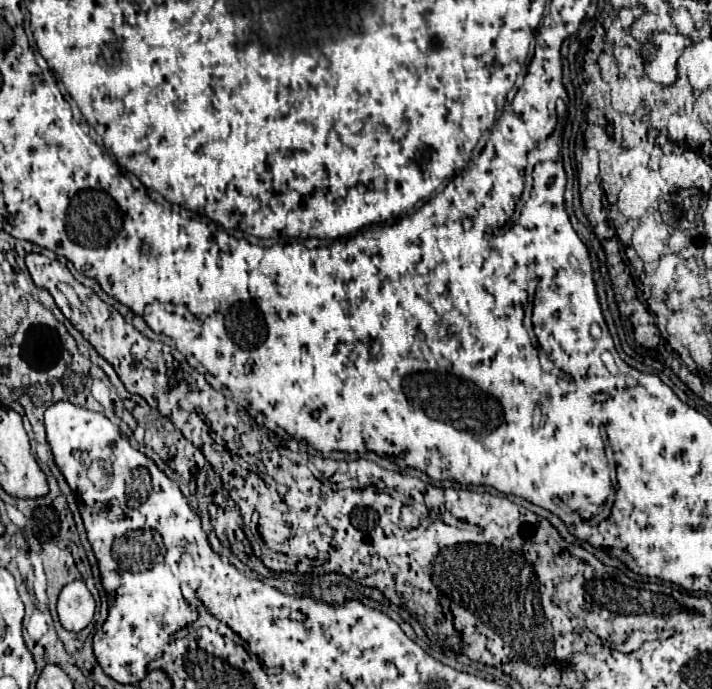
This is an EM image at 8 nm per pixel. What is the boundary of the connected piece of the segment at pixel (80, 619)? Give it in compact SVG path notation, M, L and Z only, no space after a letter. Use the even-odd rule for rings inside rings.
M84 581L68 583L58 595L58 619L68 631L82 631L94 617L96 603Z

